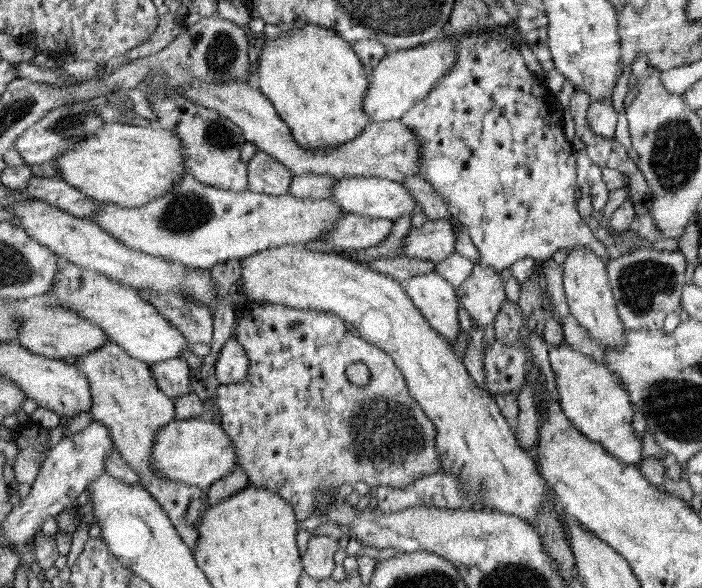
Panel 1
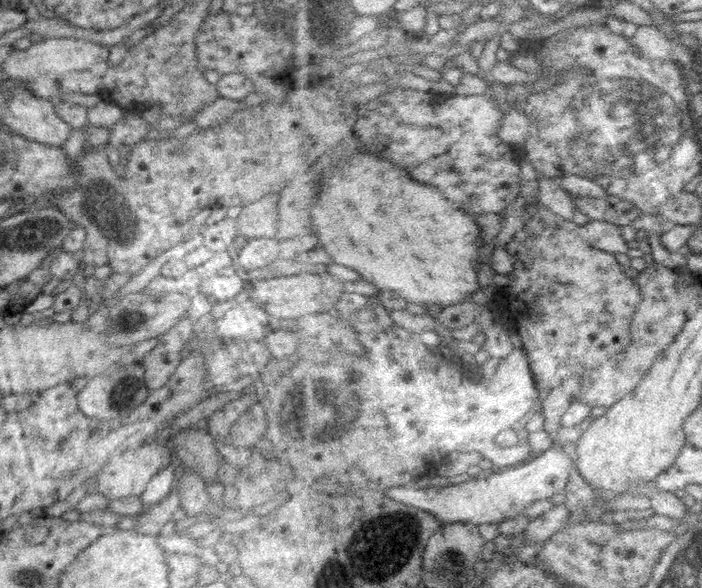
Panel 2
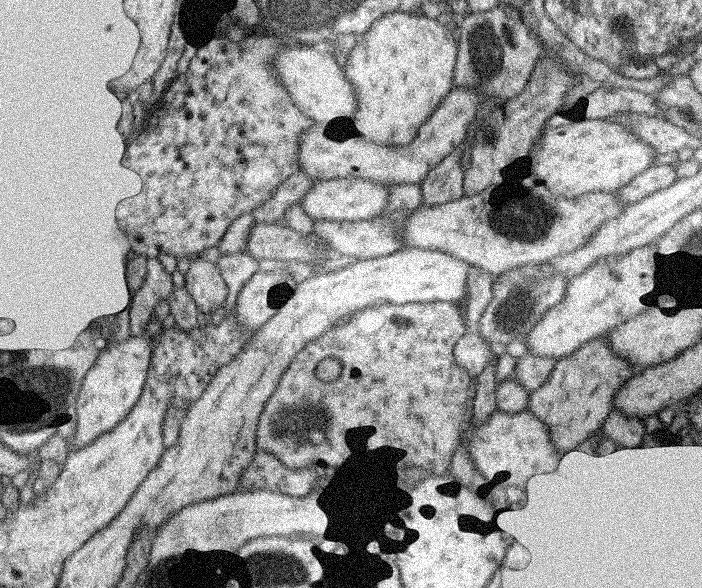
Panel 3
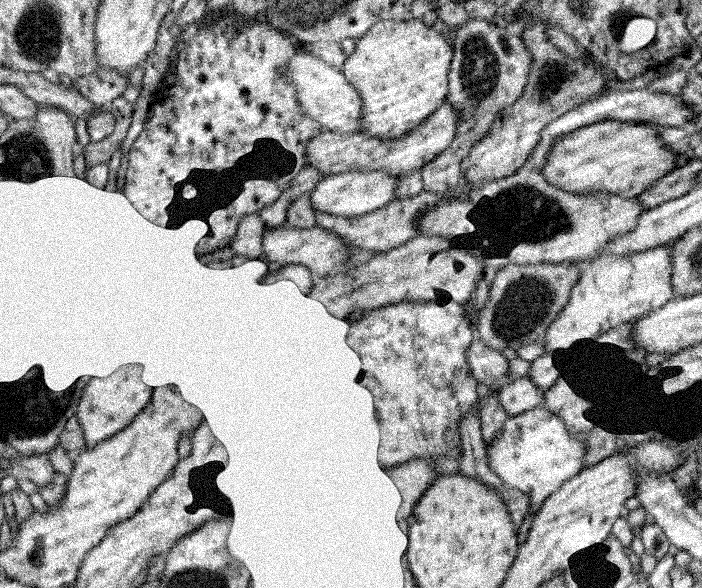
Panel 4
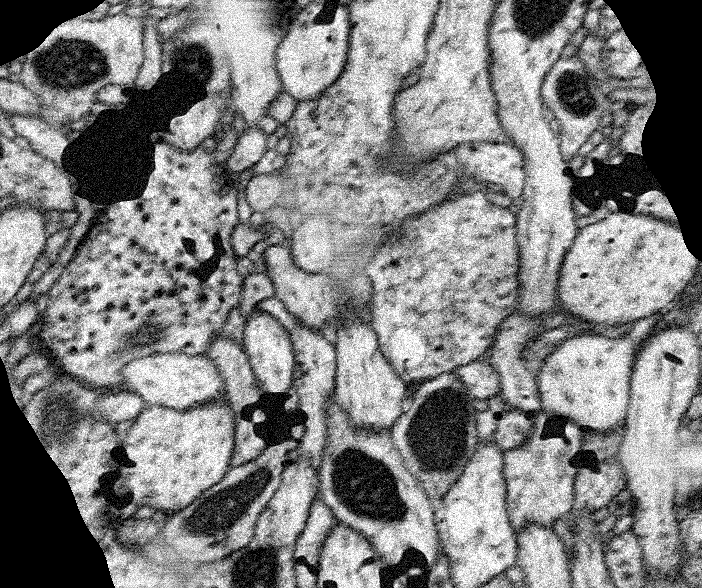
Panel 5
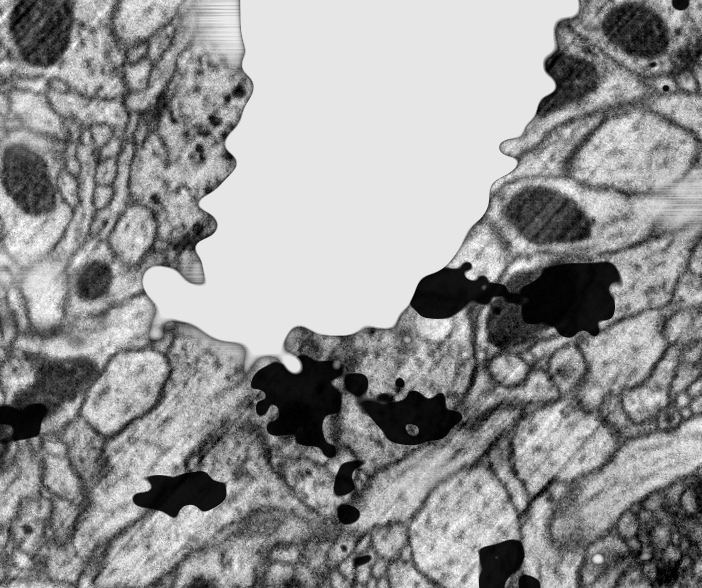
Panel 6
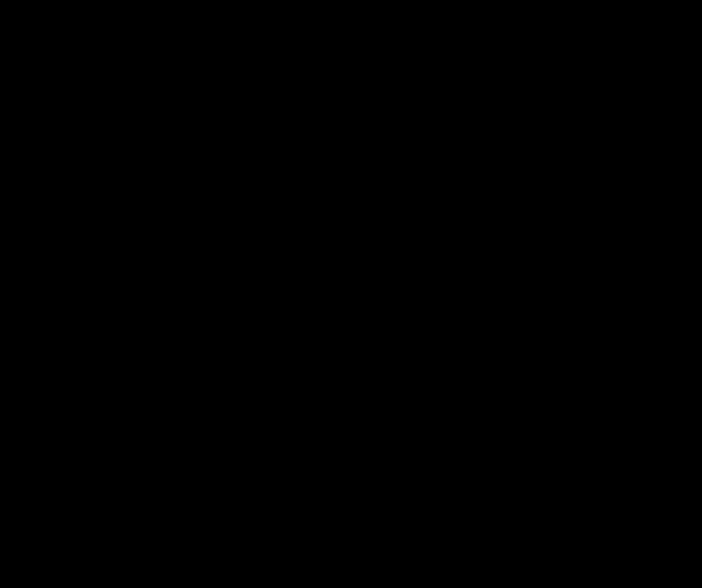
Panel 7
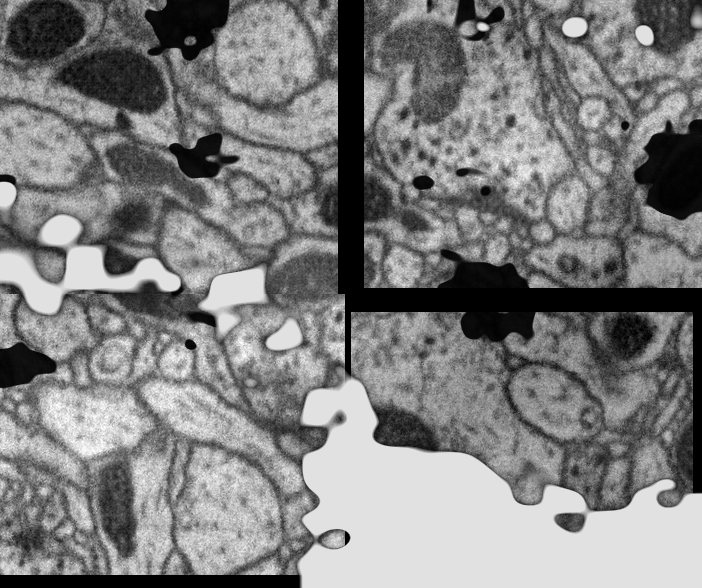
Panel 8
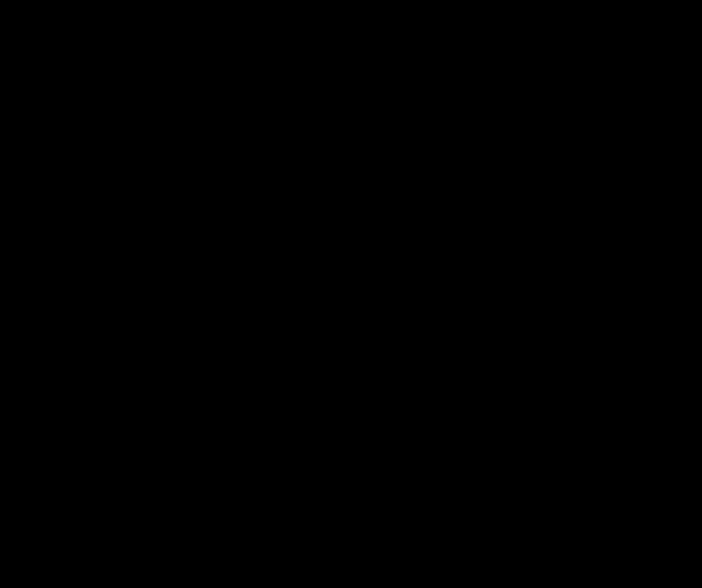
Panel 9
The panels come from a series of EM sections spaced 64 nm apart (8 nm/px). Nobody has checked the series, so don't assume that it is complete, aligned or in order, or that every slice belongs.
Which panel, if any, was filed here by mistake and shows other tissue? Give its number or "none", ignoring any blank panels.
2

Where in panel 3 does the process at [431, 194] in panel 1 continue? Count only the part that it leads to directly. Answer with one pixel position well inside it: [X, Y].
[292, 192]

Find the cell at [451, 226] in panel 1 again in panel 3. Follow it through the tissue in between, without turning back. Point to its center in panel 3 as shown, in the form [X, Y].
[281, 244]

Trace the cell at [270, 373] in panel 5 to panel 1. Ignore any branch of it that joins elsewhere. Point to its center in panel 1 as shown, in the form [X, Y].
[370, 197]

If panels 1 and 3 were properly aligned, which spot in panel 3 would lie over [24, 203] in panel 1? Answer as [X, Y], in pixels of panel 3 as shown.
[671, 193]

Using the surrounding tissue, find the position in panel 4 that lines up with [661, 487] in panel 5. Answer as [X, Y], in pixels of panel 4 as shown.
[673, 461]

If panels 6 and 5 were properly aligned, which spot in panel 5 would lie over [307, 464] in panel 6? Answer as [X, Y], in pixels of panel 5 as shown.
[476, 171]

